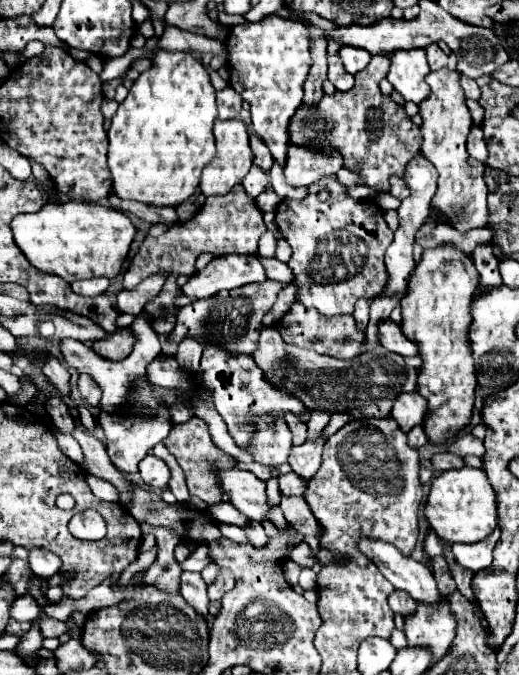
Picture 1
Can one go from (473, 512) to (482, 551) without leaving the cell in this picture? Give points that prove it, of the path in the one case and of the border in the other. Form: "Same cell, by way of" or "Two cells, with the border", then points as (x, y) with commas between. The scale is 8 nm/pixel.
Two cells, with the border (451, 544), (477, 543), (491, 535), (498, 526)

